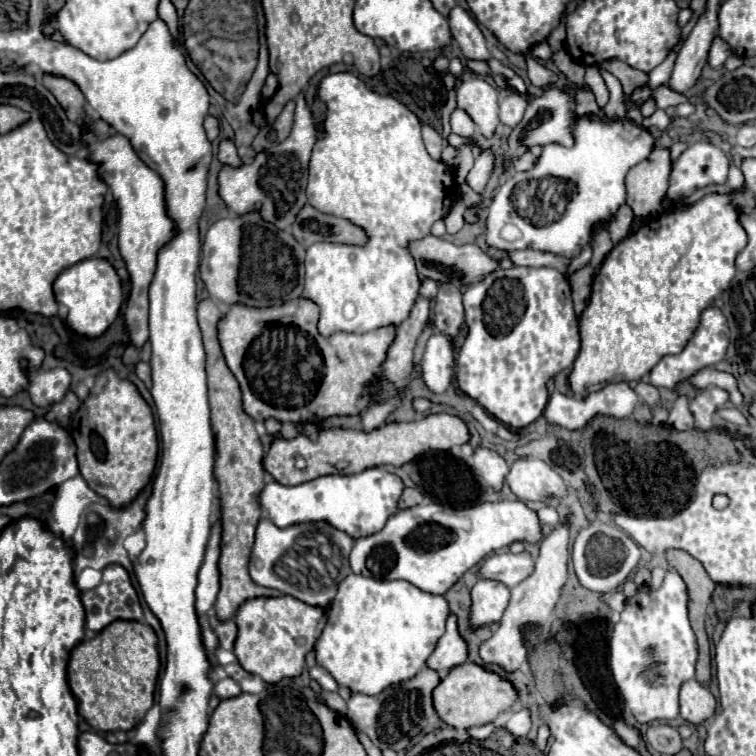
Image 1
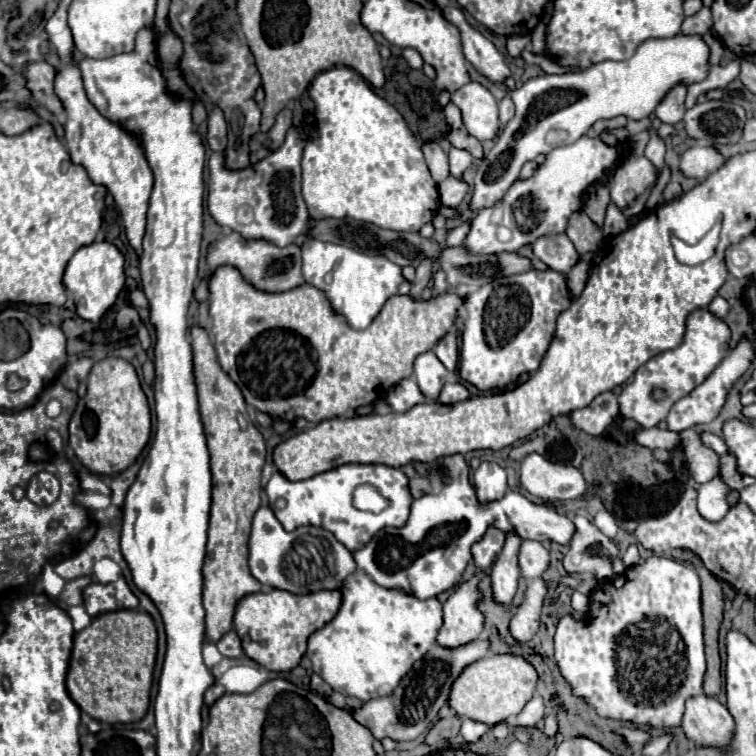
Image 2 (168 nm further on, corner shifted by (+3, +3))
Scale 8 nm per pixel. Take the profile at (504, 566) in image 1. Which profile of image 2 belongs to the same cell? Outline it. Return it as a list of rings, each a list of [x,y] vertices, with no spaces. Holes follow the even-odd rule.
[[[524,541],[520,547],[520,571],[522,577],[540,577],[550,567],[550,553],[538,541]]]

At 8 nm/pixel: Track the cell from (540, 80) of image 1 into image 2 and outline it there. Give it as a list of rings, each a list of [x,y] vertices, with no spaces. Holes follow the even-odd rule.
[[[512,35],[512,37],[508,37],[508,43],[506,43],[508,53],[510,53],[512,57],[518,57],[520,51],[522,51],[526,45],[530,45],[530,35]]]

